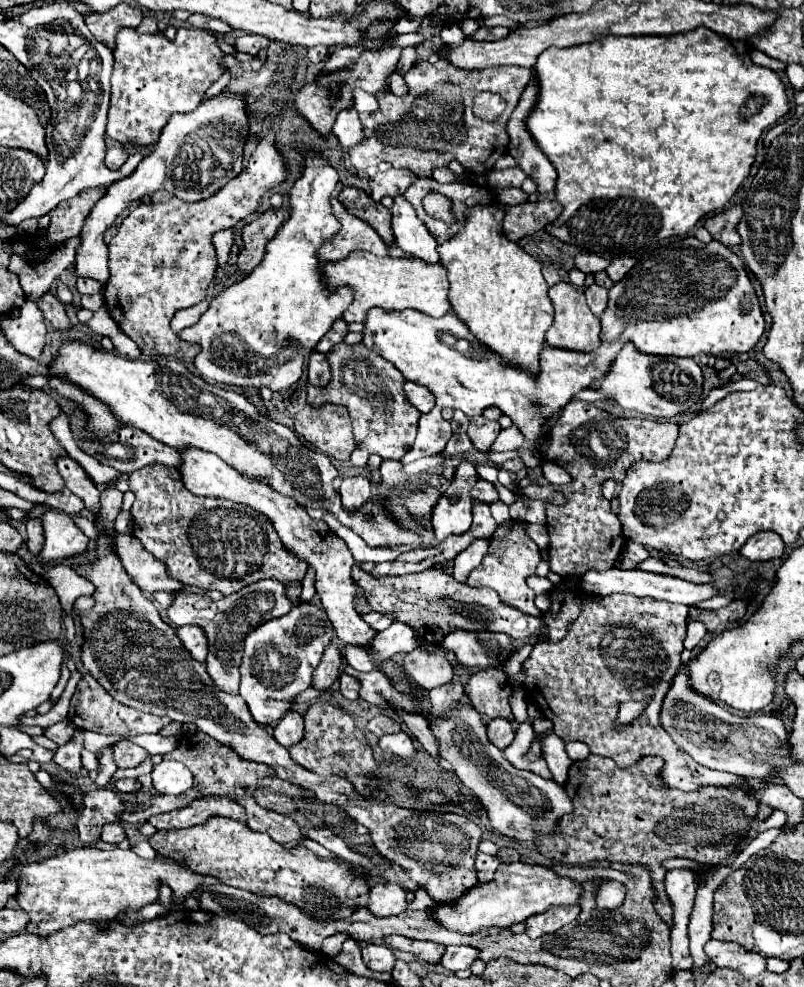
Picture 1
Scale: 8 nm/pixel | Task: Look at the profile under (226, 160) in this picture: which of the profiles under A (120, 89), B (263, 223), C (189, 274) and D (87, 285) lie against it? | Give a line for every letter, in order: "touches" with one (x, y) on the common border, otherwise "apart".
A: touches (170, 116)
B: apart
C: touches (203, 198)
D: touches (97, 280)

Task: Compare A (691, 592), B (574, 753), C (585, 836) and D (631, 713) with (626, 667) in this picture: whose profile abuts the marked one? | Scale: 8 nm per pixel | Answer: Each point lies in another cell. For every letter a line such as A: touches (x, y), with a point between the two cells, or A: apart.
A: touches (640, 596)
B: touches (581, 742)
C: touches (660, 771)
D: touches (634, 719)

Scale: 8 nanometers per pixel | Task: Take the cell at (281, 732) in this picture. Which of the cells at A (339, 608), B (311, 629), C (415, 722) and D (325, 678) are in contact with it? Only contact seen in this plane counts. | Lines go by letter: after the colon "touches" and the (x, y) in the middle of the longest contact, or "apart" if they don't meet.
A: apart
B: touches (282, 717)
C: apart
D: apart

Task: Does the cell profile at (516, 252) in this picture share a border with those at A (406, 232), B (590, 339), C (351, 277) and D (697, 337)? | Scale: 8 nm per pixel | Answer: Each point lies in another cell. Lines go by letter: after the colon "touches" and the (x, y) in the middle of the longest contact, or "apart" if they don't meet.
A: touches (438, 253)
B: touches (552, 315)
C: touches (448, 283)
D: touches (496, 353)

